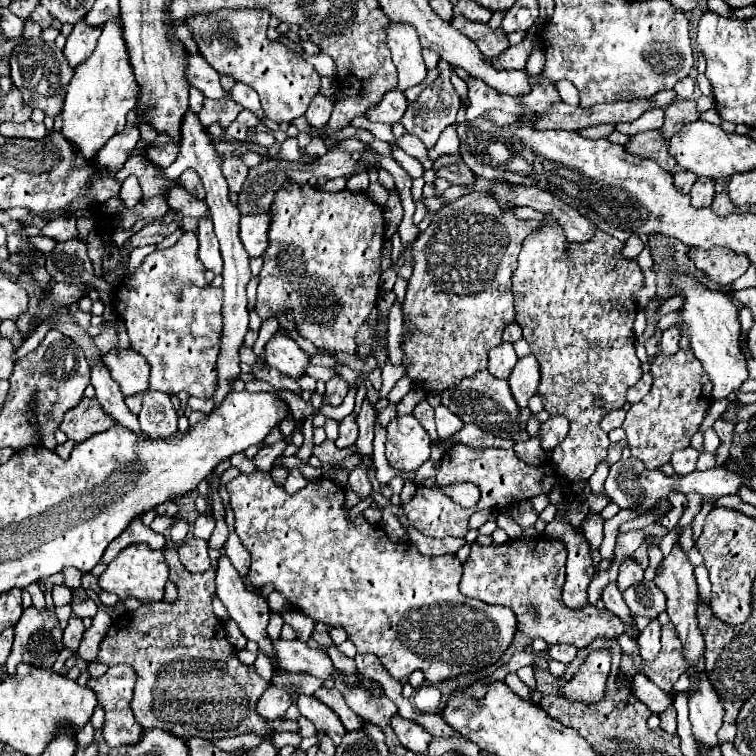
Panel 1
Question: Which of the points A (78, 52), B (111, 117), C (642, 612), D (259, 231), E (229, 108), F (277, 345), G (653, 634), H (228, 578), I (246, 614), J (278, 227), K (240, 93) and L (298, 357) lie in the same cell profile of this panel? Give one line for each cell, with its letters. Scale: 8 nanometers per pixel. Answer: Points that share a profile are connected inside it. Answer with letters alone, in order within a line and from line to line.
A
B
C
D
E
F L
G
H I
J
K

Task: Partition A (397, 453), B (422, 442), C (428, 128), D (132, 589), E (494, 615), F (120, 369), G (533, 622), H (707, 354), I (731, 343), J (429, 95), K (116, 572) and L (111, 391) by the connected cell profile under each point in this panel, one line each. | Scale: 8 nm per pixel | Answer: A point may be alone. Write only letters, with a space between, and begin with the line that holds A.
A B
C J
D K
E
F
G
H I
L

